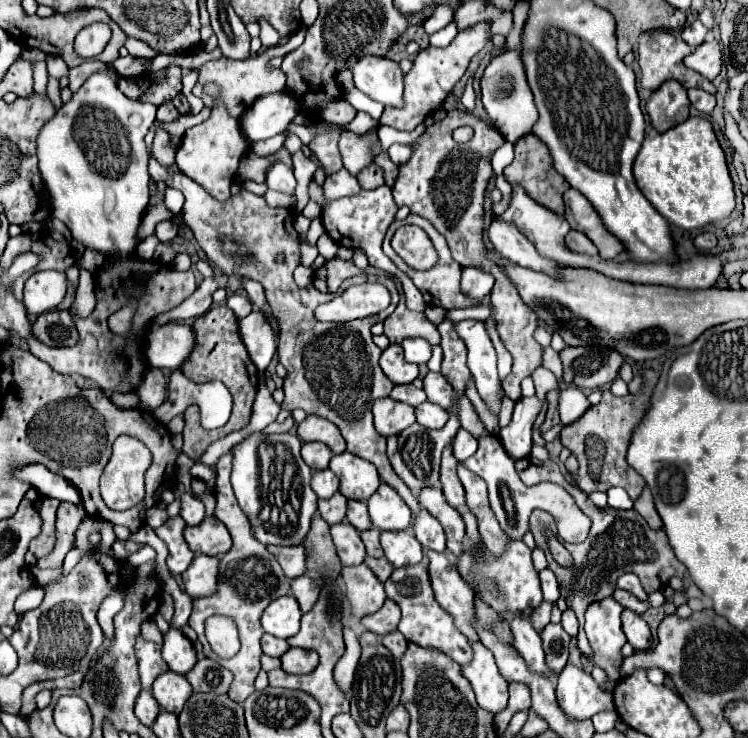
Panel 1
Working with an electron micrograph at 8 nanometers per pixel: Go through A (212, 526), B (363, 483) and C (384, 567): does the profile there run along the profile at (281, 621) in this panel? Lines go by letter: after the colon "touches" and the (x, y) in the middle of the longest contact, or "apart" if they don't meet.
A: apart
B: apart
C: apart

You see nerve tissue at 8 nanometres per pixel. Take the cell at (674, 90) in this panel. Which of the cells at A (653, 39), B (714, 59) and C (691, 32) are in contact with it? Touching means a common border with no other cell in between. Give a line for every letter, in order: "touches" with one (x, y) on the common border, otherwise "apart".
A: touches (671, 79)
B: apart
C: apart

